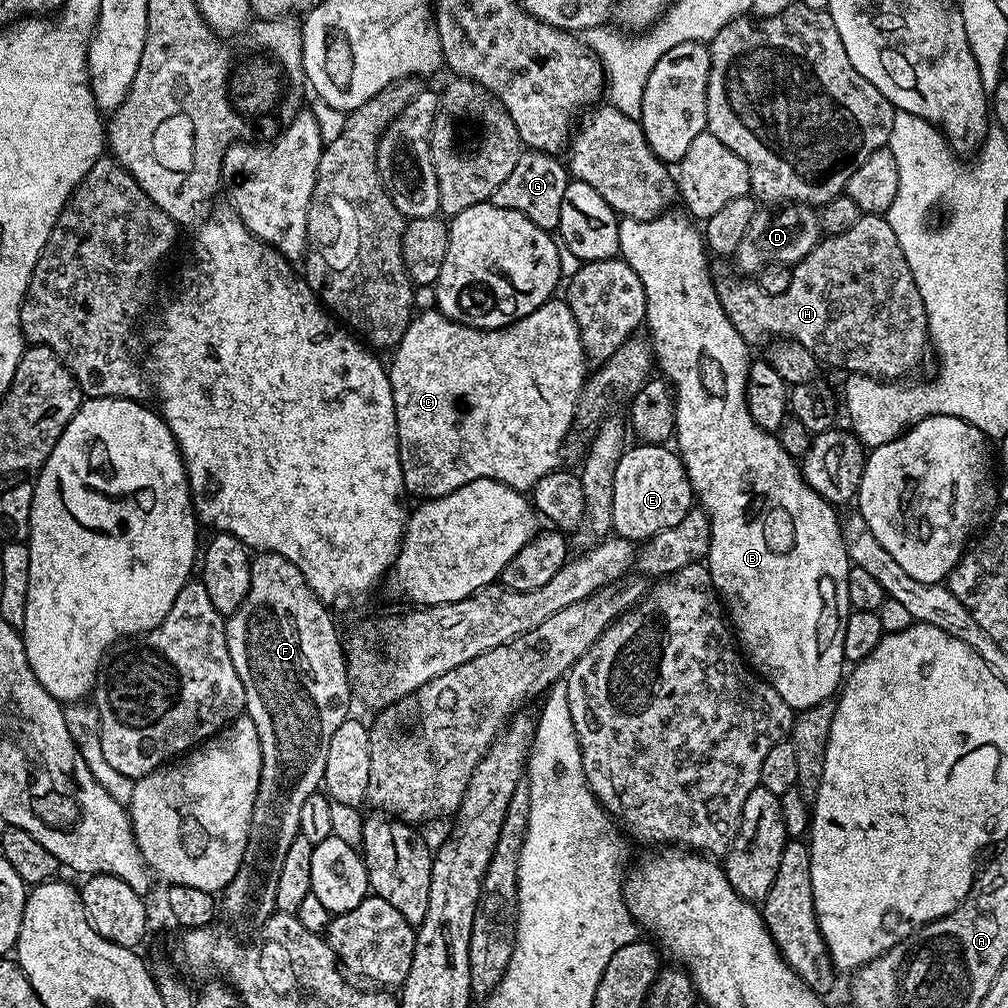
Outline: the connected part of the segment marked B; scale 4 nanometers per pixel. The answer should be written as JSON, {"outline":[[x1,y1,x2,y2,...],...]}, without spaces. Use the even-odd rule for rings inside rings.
{"outline":[[672,215,655,216,652,220,621,219,618,230,618,242,620,243,618,256,619,259,627,262,630,270,634,270,634,274,638,274,638,278,642,278,642,286,646,290,644,324,646,329,648,328,647,335,650,337,654,353,654,364,659,375,668,381,676,398,674,448,680,461,684,464,695,503,703,508,710,522,710,546,706,557,706,567,712,576,712,584,722,601,723,611,730,621,731,631,734,633,747,663,771,684,772,689,782,698,782,702,786,702,786,706,790,706,793,710,818,706,837,695,846,676,842,638,846,634,846,622,850,611,846,594,846,578,850,561,840,530,842,522,838,516,836,518,837,509,832,503,826,498,822,498,804,481,804,473,797,457,786,454,786,450,782,450,779,439,773,433,762,430,758,426,758,422,754,422,748,409,748,365,750,363,748,352,750,352,750,346,738,334,738,330,734,330,730,318,726,318,726,314,722,310,716,288,712,284,710,256,706,251,701,229,687,215]]}

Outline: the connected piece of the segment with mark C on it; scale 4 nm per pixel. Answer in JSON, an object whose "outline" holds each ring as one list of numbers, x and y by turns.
{"outline":[[567,299,547,300,545,304,538,306,538,310,526,314,526,318,515,320,514,323,507,324,505,328,495,328,494,330,472,328,466,322,446,318,439,310,421,311,419,314,413,315,412,321,408,323,406,334,402,334,392,355,394,355,392,364,389,363,387,369,396,411,398,450,402,462,405,493,413,492,414,495,420,496,416,498,445,496,478,478,497,480,506,486,517,488,522,493,527,493,546,473,557,471,559,464,556,463,561,463,564,439,568,437,574,410,580,401,580,392,584,388,584,381,590,375,590,364,584,355,578,324,574,322,574,314,570,314]]}

